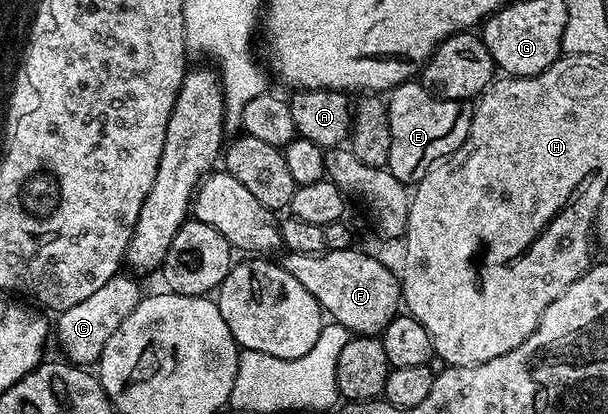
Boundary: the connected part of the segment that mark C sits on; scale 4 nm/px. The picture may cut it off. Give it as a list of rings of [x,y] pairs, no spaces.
[[[119,274],[108,278],[100,290],[96,290],[84,302],[76,302],[76,306],[68,306],[68,310],[57,313],[58,319],[58,344],[67,361],[79,366],[94,366],[102,358],[104,346],[108,346],[108,338],[120,330],[124,318],[136,310],[138,303],[142,301],[144,289],[134,280],[130,274]]]

